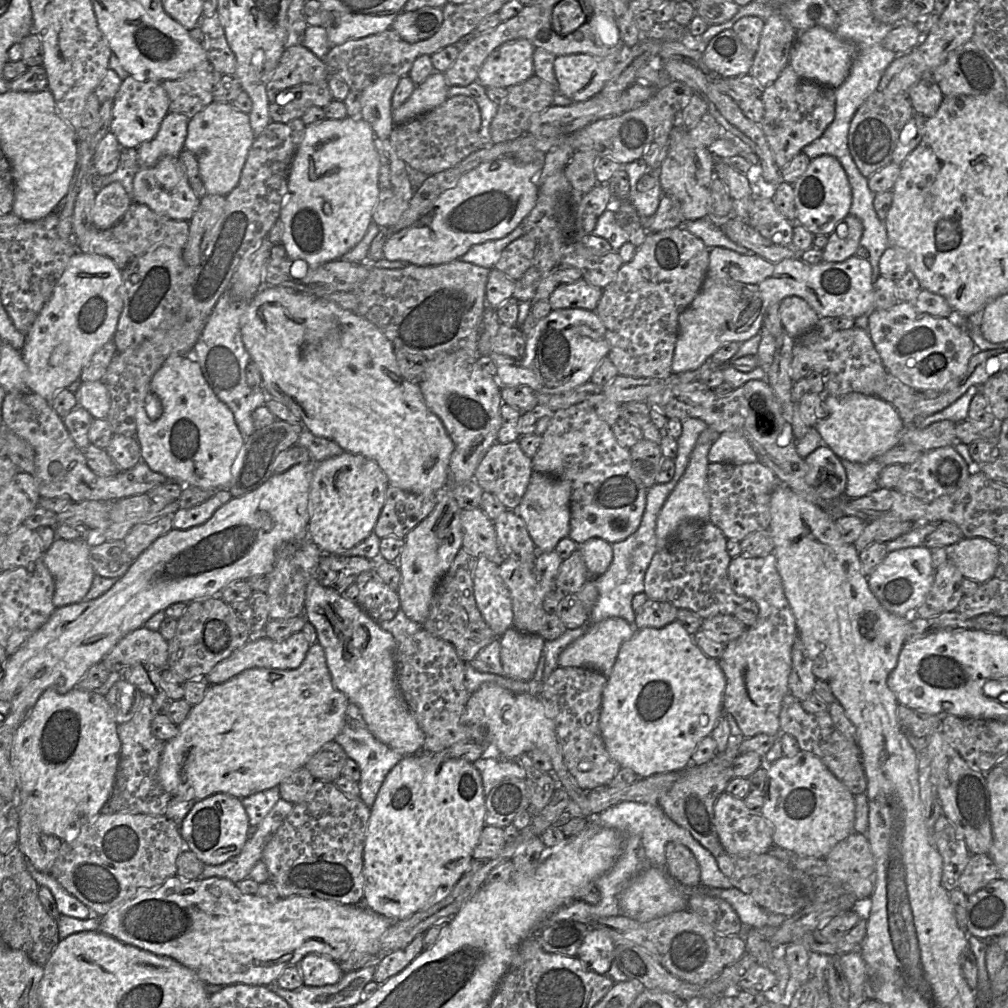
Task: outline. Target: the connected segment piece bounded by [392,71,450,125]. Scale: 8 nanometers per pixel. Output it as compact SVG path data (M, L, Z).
M434 71L416 86L407 100L392 110L394 125L408 122L443 104L448 99L449 87L444 73Z

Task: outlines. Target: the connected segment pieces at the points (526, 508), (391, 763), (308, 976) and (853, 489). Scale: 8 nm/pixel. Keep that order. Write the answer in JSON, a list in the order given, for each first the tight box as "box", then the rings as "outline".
[{"box":[516,471,572,554],"outline":[[[536,471],[532,472],[530,482],[516,512],[524,520],[539,554],[555,550],[557,543],[562,538],[568,537],[571,493],[572,487],[569,481],[558,480]]]},{"box":[334,703,404,808],"outline":[[[349,703],[345,714],[343,729],[336,736],[334,741],[339,743],[347,756],[359,765],[361,772],[359,797],[366,806],[371,808],[386,776],[392,768],[404,758],[404,755],[388,747],[374,737],[367,727],[360,708],[353,703]]]},{"box":[299,954,344,987],"outline":[[[308,954],[299,963],[303,985],[321,987],[337,983],[344,976],[339,963],[329,957]]]},{"box":[840,459,886,499],"outline":[[[840,459],[847,474],[845,499],[855,499],[876,491],[880,472],[886,466],[879,459],[865,463]]]}]

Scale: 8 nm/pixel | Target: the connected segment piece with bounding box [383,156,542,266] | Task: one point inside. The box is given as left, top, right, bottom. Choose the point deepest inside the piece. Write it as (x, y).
(487, 203)

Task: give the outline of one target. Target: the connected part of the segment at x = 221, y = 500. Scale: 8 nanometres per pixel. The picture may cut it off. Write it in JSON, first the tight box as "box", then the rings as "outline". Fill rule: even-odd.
{"box":[172,489,232,529],"outline":[[[219,489],[205,502],[189,509],[179,509],[172,516],[174,529],[189,529],[205,523],[214,512],[232,499],[232,495],[226,489]]]}

